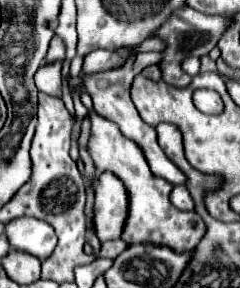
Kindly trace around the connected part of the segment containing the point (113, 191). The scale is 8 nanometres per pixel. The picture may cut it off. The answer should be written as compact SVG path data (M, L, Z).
M104 171L96 187L94 227L100 241L120 239L128 215L128 191L124 183L112 173Z

